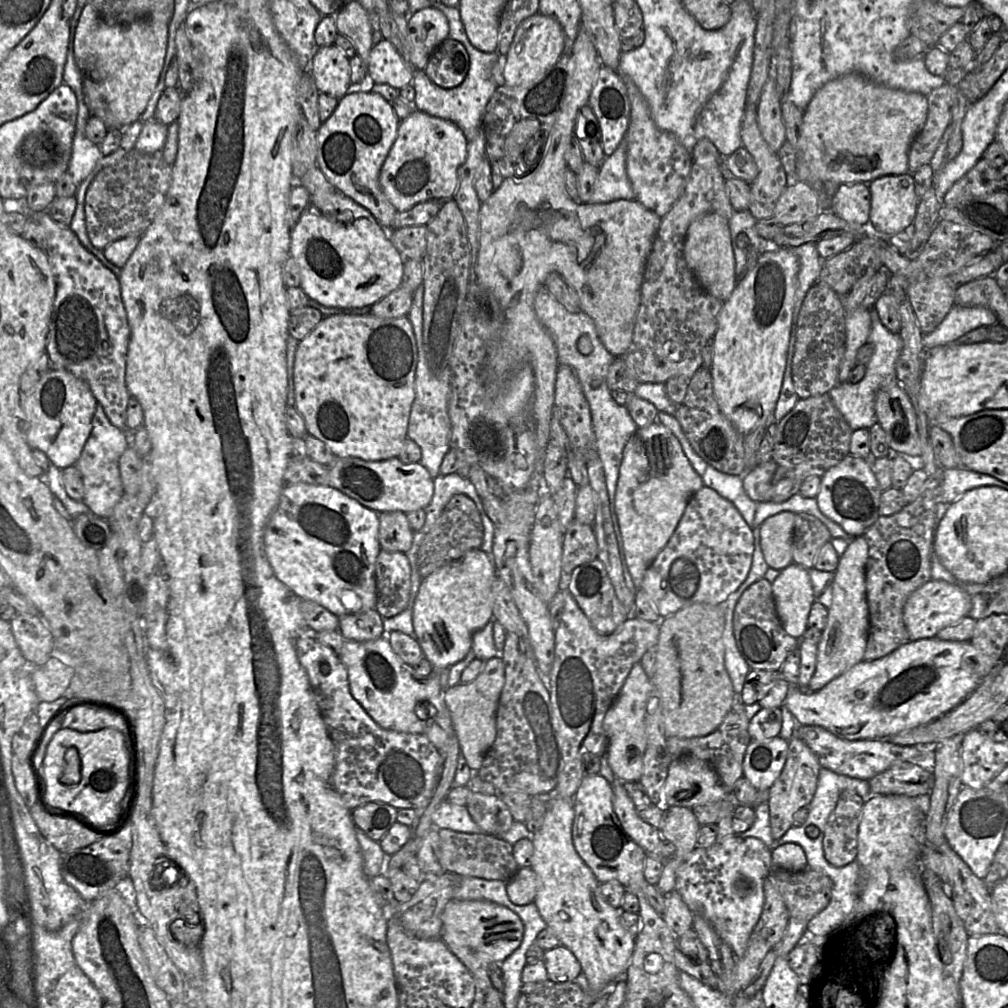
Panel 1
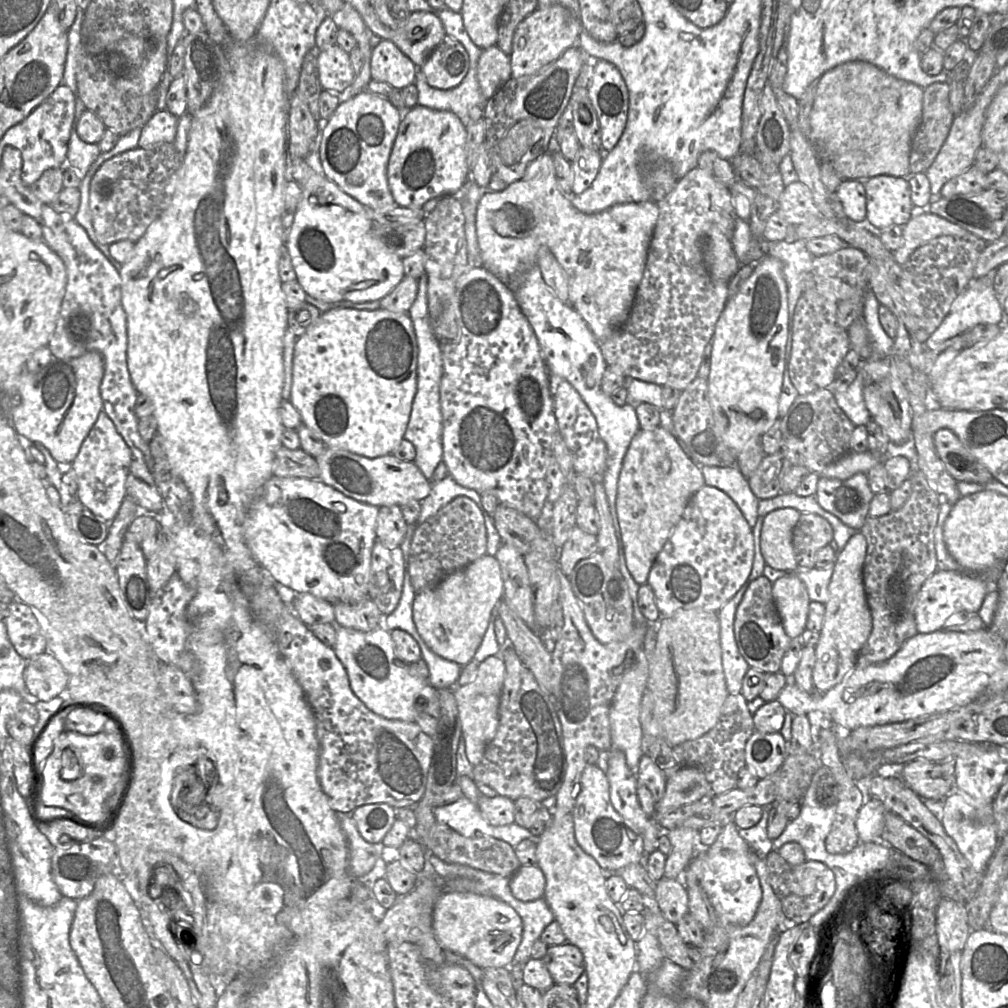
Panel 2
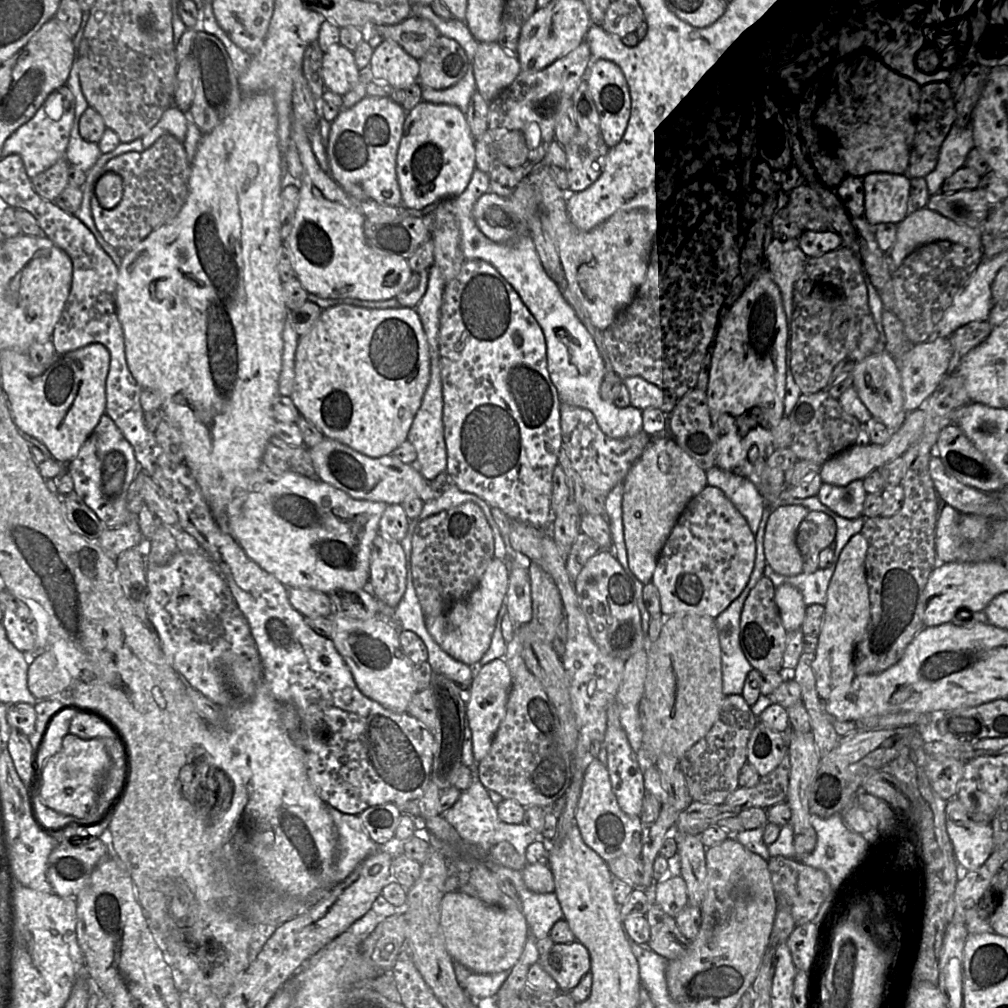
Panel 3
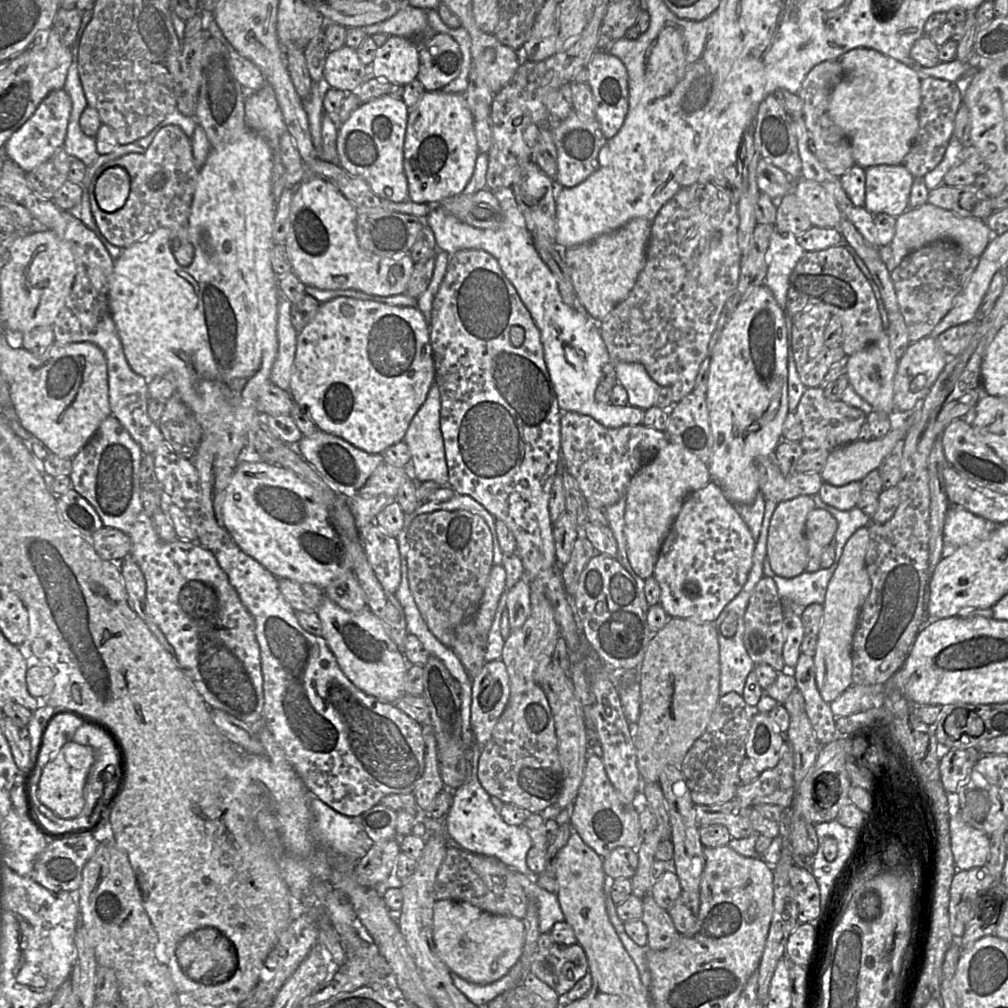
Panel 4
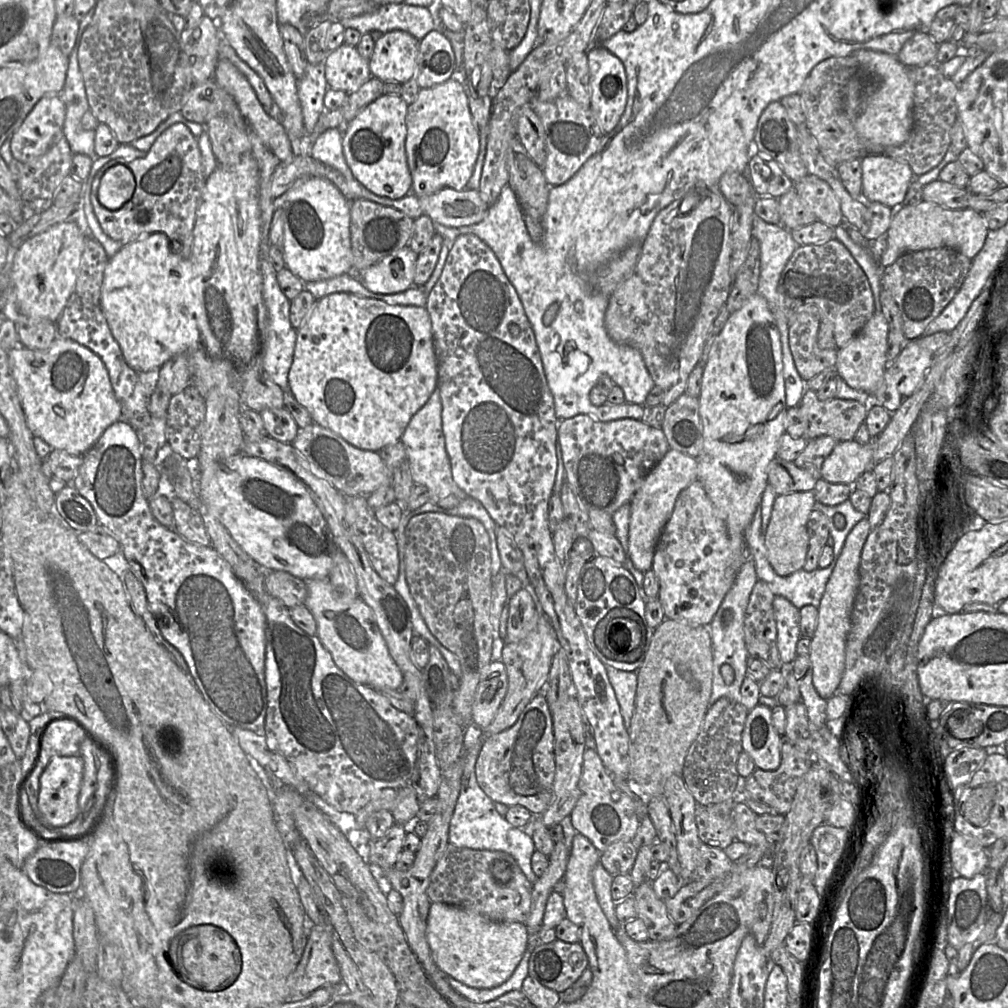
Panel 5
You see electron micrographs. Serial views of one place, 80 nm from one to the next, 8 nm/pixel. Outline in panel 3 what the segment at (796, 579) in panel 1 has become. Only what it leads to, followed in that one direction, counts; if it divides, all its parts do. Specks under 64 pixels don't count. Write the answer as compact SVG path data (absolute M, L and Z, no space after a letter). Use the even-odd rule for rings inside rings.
M783 583L775 589L775 602L785 630L793 632L801 629L807 608L801 592L795 586Z

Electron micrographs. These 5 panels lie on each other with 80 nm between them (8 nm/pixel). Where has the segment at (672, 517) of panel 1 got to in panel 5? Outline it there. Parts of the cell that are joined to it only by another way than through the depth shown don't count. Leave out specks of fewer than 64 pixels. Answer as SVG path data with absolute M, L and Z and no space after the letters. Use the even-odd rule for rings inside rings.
M669 449L662 460L645 477L630 504L628 556L633 566L646 572L652 569L656 546L669 520L676 500L687 486L698 480L697 459Z

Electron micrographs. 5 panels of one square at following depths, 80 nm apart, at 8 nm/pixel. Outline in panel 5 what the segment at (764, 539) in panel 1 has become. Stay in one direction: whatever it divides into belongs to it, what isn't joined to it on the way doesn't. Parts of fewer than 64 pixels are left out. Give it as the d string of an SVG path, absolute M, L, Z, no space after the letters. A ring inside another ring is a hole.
M814 491L793 492L778 495L765 535L768 560L780 576L789 576L803 569L809 549L807 523L816 502Z

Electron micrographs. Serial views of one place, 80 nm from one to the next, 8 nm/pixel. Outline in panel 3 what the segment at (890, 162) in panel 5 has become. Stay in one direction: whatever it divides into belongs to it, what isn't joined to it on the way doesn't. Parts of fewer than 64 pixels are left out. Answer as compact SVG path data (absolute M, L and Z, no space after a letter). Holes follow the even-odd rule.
M869 173L863 177L864 217L872 226L898 224L911 211L910 179L905 174Z

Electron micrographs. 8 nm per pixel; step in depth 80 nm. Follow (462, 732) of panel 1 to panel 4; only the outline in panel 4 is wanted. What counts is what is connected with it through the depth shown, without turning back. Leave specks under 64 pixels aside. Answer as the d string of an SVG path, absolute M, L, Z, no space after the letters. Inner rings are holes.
M502 659L486 662L472 679L470 720L474 739L483 747L508 705L509 677Z

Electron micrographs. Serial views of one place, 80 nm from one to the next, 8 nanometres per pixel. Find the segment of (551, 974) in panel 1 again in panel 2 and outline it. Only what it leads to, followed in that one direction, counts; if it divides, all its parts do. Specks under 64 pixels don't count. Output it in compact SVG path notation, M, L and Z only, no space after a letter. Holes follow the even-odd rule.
M564 943L548 947L542 958L555 984L573 985L585 971L581 950Z

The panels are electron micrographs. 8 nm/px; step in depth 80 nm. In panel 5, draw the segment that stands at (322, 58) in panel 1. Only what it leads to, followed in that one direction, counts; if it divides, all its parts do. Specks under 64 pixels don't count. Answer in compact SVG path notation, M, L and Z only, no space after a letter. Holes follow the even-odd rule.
M343 43L326 56L325 78L329 88L351 94L356 92L371 77L369 60L363 58L355 46Z

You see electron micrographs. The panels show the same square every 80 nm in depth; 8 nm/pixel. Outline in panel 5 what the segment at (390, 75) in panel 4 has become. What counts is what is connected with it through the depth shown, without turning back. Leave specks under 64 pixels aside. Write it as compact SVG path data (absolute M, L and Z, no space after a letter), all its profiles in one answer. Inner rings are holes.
M403 30L386 32L375 42L369 60L372 77L401 84L415 78L420 41Z

